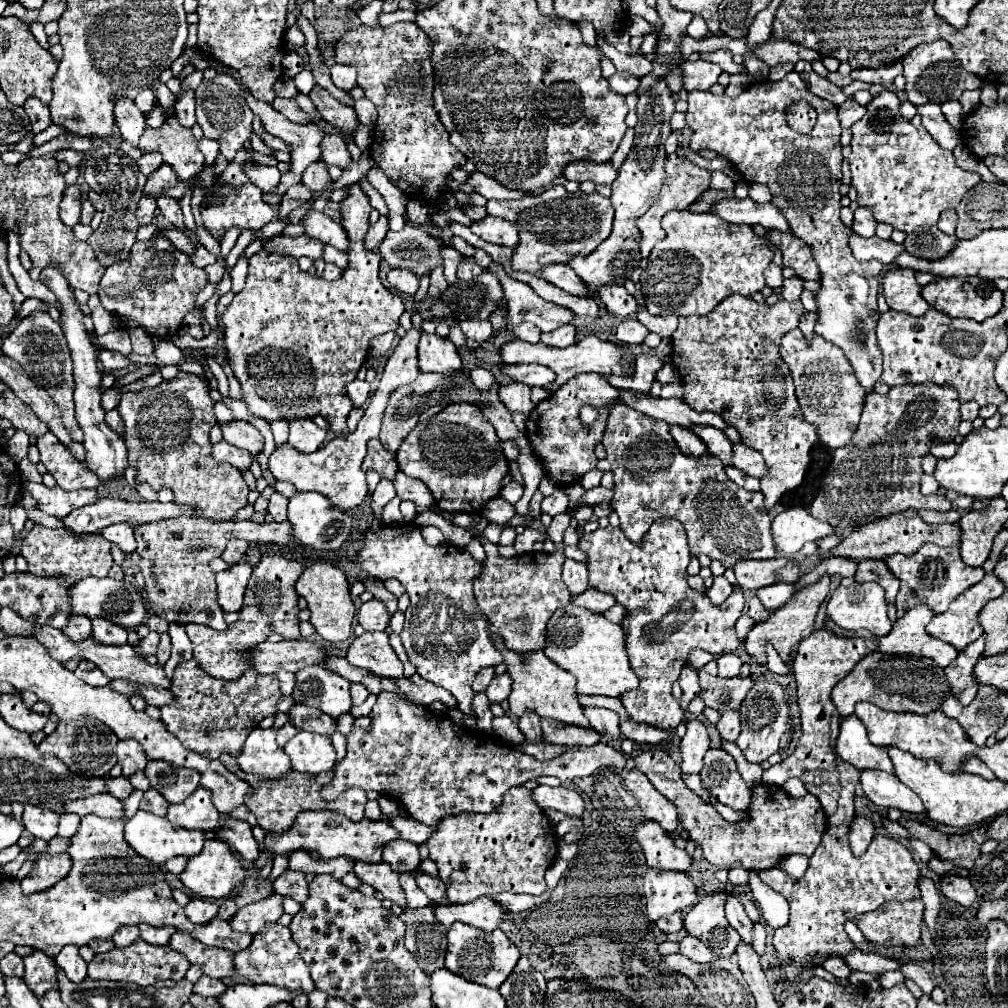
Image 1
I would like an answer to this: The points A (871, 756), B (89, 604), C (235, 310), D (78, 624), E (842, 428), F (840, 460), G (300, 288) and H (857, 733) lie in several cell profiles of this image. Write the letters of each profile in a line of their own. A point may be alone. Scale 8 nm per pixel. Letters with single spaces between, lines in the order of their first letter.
A H
B
C G
D
E
F

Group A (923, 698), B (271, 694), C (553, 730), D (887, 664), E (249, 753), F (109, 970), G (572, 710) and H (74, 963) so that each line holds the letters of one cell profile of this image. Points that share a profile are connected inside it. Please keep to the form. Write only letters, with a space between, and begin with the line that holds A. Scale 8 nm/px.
A D
B
C
E
F
G
H

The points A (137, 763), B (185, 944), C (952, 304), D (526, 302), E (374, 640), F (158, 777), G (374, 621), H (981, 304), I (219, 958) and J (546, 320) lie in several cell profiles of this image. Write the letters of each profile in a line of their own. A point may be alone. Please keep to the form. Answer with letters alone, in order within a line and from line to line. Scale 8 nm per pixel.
A
B I
C H
D J
E
F
G

